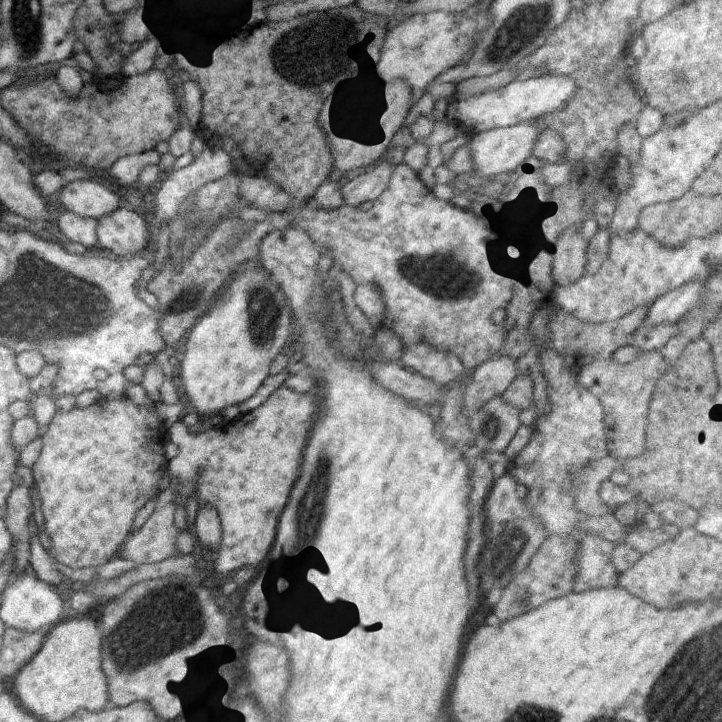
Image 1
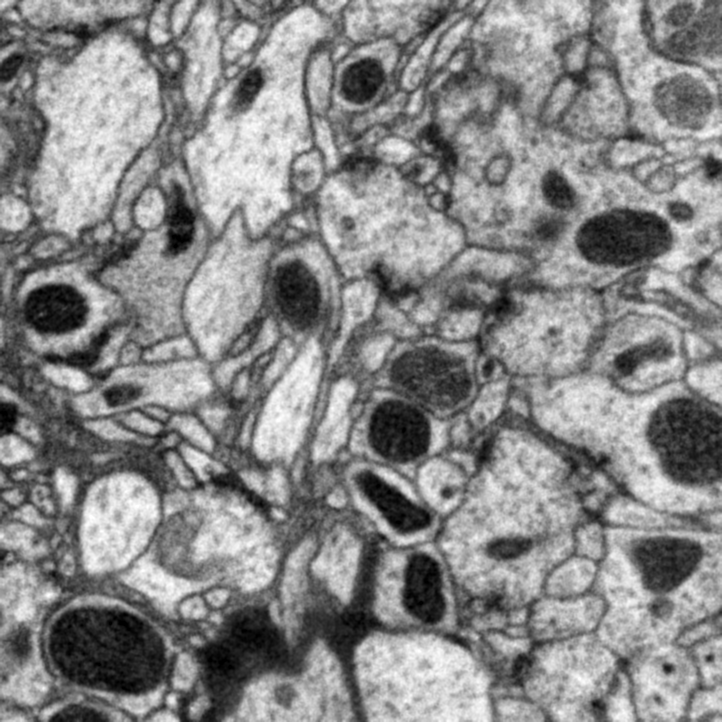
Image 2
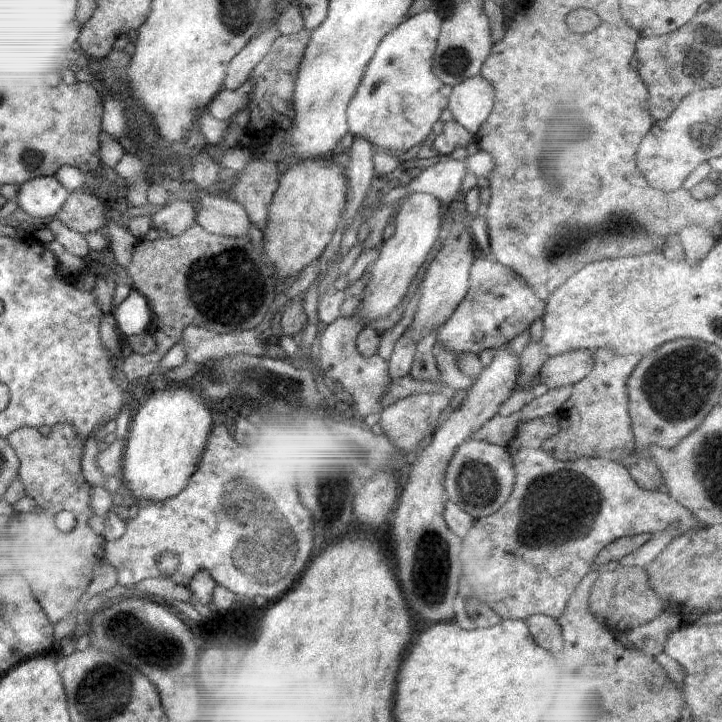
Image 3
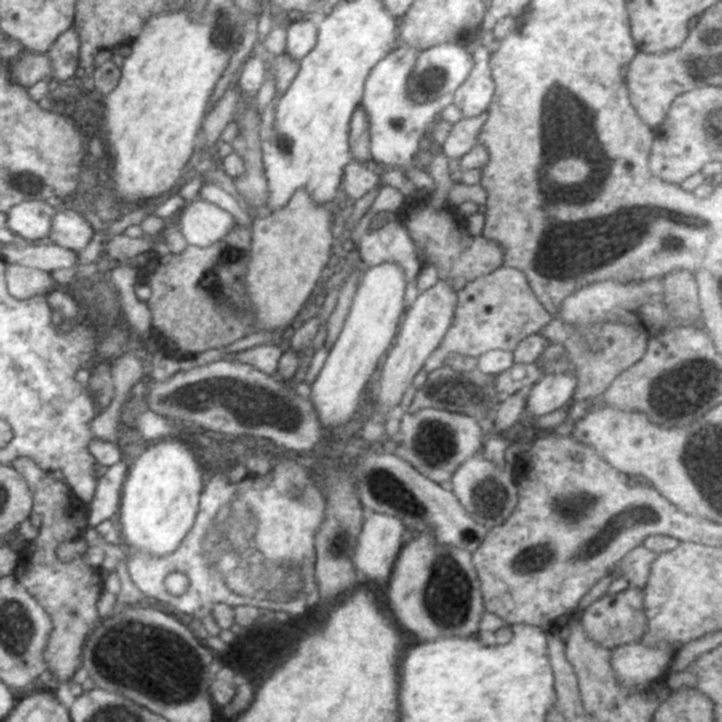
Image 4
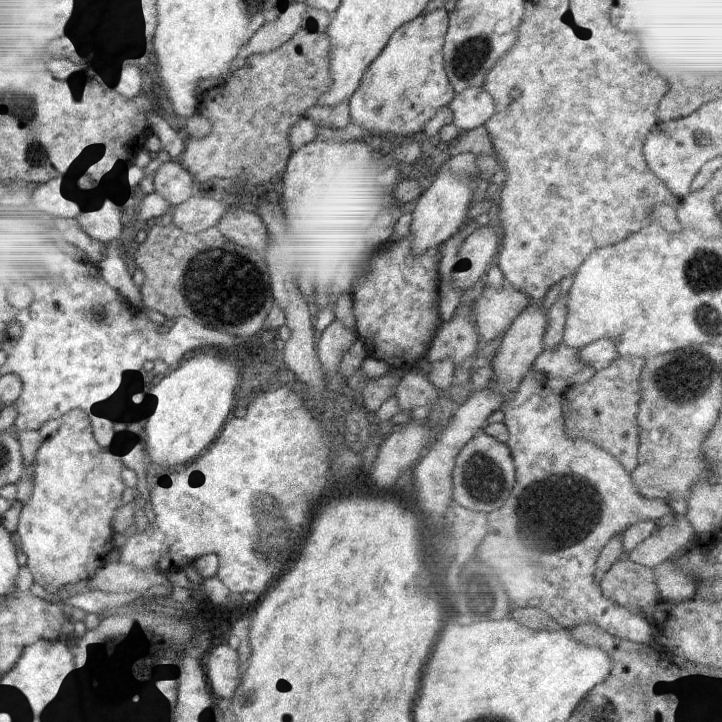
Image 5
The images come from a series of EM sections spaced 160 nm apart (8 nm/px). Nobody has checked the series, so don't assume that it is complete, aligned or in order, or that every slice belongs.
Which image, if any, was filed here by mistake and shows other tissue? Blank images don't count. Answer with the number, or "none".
none

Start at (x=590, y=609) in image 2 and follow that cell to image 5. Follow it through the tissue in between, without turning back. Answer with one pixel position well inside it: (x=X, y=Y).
(x=628, y=584)

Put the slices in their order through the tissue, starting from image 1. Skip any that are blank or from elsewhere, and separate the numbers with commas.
1, 5, 3, 4, 2

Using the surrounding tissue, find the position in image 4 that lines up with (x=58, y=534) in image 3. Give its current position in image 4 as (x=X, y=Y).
(x=73, y=557)

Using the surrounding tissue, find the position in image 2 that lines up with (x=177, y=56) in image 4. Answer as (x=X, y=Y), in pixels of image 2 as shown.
(x=136, y=45)

